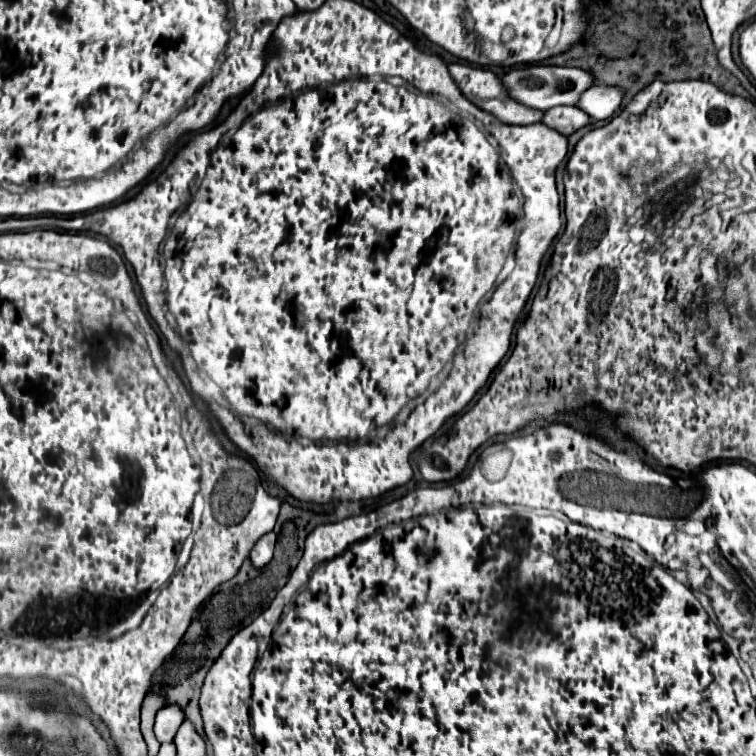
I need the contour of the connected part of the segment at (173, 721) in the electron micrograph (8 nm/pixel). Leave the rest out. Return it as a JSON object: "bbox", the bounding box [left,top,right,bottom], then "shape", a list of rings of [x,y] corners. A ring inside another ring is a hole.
{"bbox":[154,705,184,743],"shape":[[[166,705],[156,713],[156,723],[154,723],[154,735],[158,743],[172,743],[178,727],[184,721],[184,713],[176,705]]]}

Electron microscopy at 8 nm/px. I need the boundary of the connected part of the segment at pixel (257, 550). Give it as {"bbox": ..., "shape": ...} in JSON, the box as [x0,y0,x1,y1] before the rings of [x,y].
{"bbox":[250,533,276,569],"shape":[[[266,533],[264,537],[260,537],[252,551],[250,551],[250,561],[256,569],[262,569],[264,565],[270,563],[272,559],[272,553],[274,553],[274,543],[276,543],[276,535],[274,533]]]}

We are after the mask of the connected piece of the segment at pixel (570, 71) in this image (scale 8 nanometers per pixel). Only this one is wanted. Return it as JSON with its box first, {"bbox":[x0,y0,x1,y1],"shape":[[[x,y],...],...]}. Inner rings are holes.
{"bbox":[502,65,592,111],"shape":[[[530,65],[530,67],[514,67],[502,77],[508,95],[522,105],[528,105],[538,111],[548,111],[558,105],[576,105],[580,93],[584,93],[592,83],[592,75],[588,71],[576,67],[554,67],[554,65]]]}

